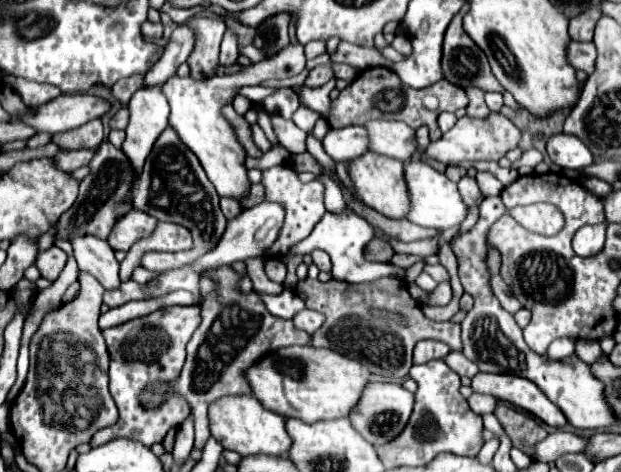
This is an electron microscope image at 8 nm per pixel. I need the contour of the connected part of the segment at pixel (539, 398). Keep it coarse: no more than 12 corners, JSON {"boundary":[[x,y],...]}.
{"boundary":[[478,373],[476,393],[522,407],[550,427],[564,413],[528,379]]}

